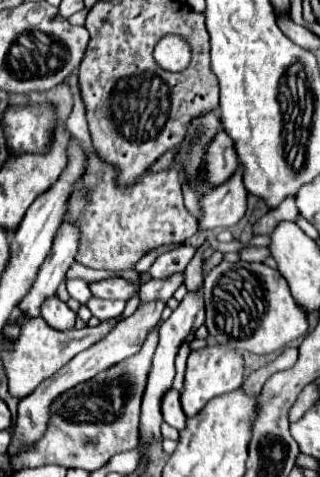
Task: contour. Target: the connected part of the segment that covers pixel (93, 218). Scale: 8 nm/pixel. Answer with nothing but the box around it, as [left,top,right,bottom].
[66,71,198,271]

